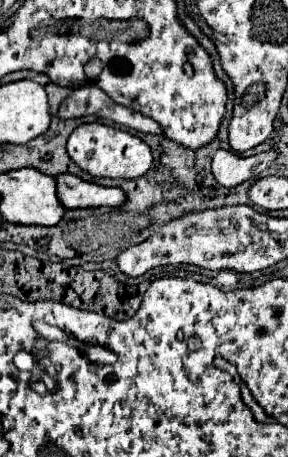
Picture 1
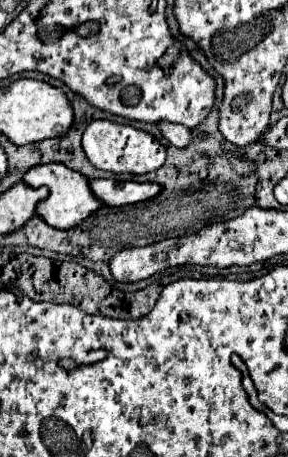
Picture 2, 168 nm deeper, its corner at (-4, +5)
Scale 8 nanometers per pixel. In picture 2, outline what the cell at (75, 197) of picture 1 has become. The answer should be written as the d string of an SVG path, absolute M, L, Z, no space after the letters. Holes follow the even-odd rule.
M91 179L91 193L105 205L129 205L137 201L145 201L157 195L161 187L155 183L135 183L135 181L113 181L113 179Z

